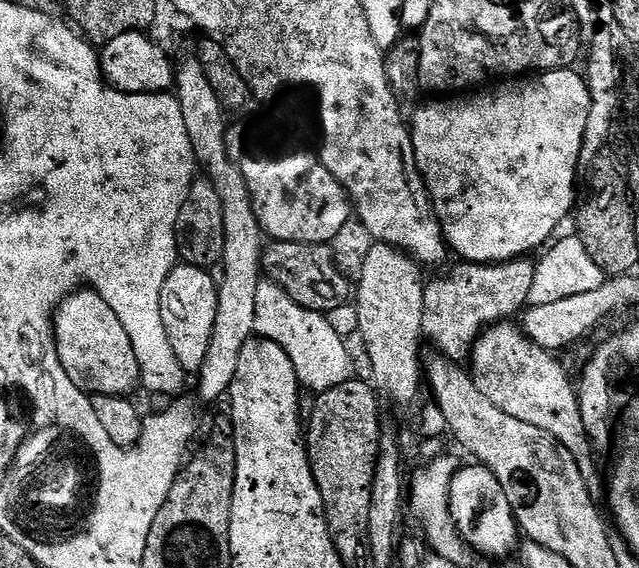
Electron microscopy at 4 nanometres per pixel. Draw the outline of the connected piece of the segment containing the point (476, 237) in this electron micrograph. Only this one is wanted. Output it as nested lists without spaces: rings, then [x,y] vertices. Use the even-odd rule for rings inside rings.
[[[572,67],[550,69],[476,92],[428,99],[410,117],[414,165],[420,168],[419,176],[428,187],[440,232],[449,250],[460,256],[457,258],[478,265],[494,265],[497,261],[532,255],[536,248],[539,250],[553,240],[552,232],[567,219],[568,212],[570,217],[577,204],[576,168],[582,165],[580,152],[586,115],[590,115],[588,83],[576,71]]]

